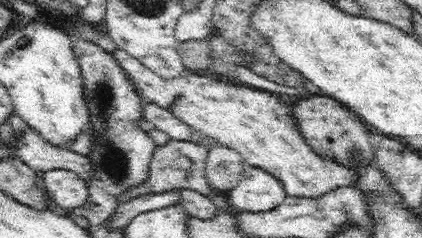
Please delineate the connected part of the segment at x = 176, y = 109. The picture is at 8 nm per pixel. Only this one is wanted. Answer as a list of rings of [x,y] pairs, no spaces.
[[[120,49],[110,54],[116,58],[145,102],[155,99],[174,103],[168,110],[180,121],[214,137],[219,145],[238,151],[246,166],[256,166],[276,176],[288,196],[322,197],[328,191],[352,186],[358,179],[352,167],[318,155],[306,143],[294,122],[290,103],[280,100],[274,93],[246,84],[230,83],[210,72],[190,71],[180,77],[165,79]]]

